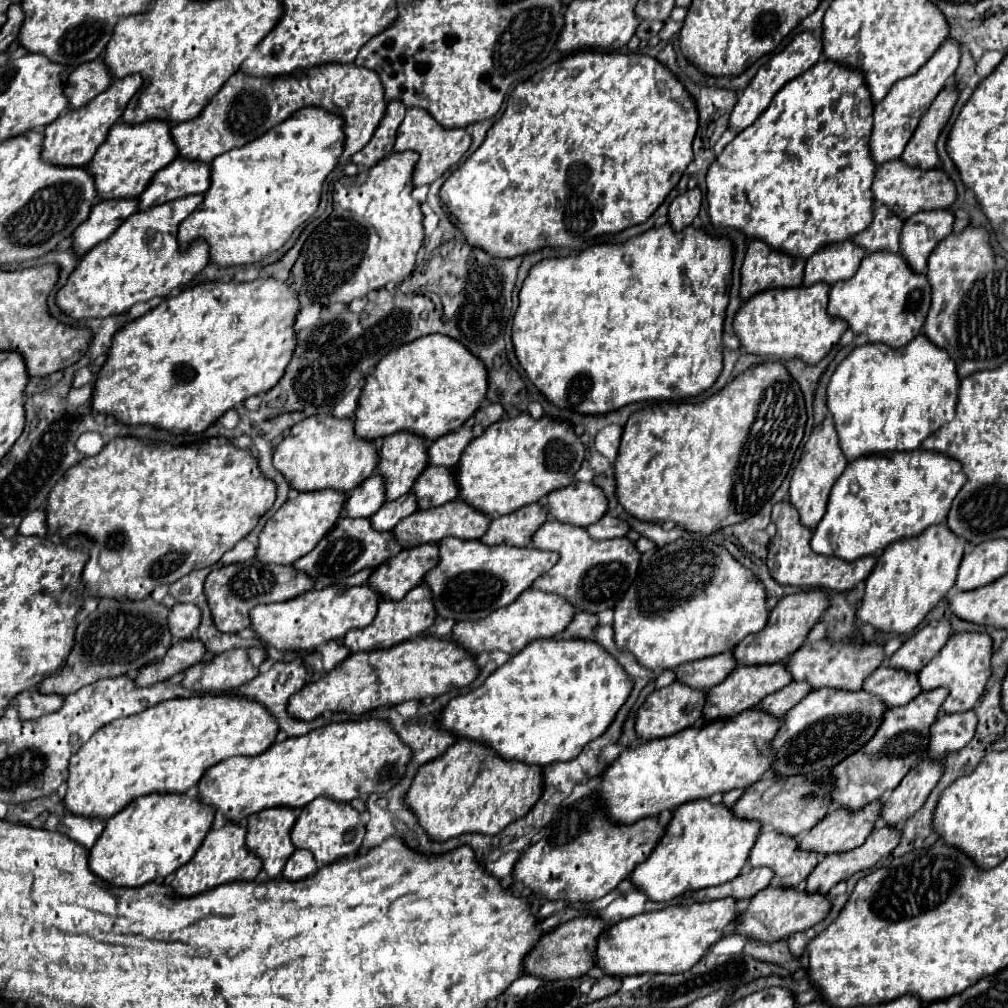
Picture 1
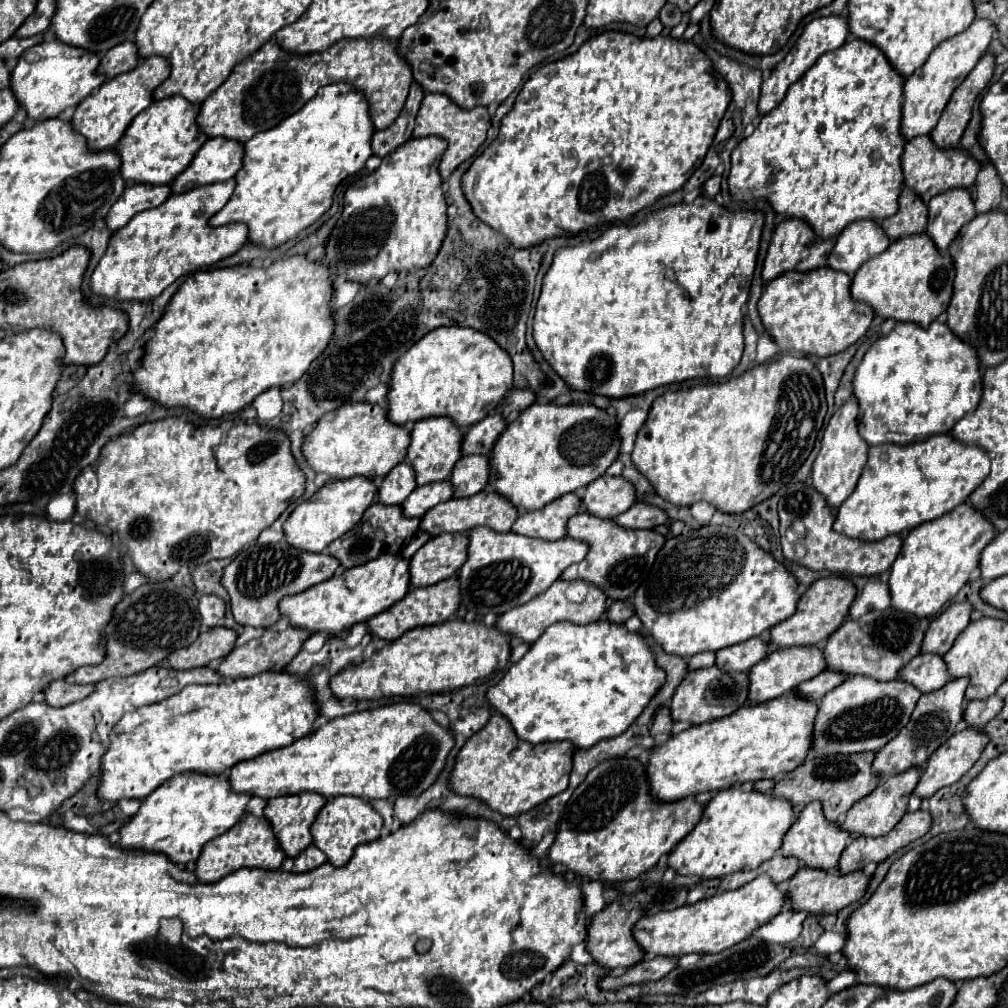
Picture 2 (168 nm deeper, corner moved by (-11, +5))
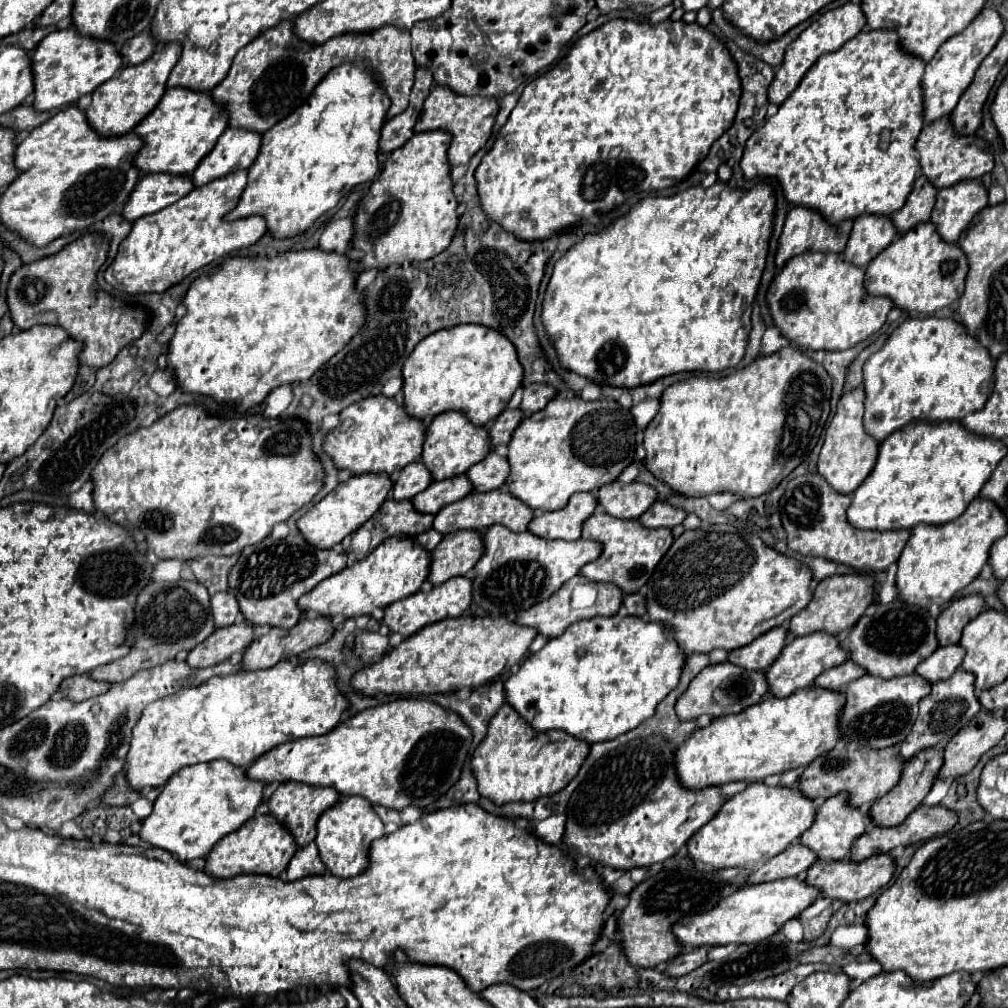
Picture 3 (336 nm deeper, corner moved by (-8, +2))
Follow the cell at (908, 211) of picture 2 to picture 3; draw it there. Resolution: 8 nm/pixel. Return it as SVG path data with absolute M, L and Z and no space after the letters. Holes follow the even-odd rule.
M917 177L913 183L913 191L909 193L905 205L891 215L891 221L899 233L913 229L919 223L927 223L935 205L935 189L925 181L925 177Z

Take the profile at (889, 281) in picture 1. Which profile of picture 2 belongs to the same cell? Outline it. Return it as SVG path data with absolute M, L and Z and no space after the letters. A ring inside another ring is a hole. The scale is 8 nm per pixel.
M926 232L898 238L880 256L870 258L852 280L852 296L870 304L876 314L902 322L916 322L928 328L942 312L946 312L954 286L954 262L950 254L940 254Z

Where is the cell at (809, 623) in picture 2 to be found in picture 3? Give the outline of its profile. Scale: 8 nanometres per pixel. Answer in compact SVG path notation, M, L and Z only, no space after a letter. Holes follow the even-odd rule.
M851 573L851 575L827 577L815 587L809 605L789 621L789 633L793 637L811 635L817 631L837 635L845 629L851 629L857 623L857 619L865 613L865 609L871 605L871 601L873 601L873 579L869 575Z

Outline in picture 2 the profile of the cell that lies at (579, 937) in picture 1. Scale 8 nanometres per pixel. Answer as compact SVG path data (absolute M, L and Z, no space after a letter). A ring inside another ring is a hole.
M654 884L642 890L636 890L632 894L622 894L612 904L608 904L606 910L598 912L590 920L586 948L590 950L590 954L600 966L608 970L614 970L614 968L628 970L636 962L640 962L640 958L644 958L644 950L640 950L640 946L636 946L636 940L632 940L632 926L646 914L652 916L652 914L658 914L660 910L672 910L672 908L684 906L686 898L688 898L686 886L664 886L664 884Z

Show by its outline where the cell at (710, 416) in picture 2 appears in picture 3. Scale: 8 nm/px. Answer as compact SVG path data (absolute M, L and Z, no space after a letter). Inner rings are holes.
M795 347L761 355L751 365L721 379L689 377L667 387L661 395L661 407L643 435L645 467L685 497L711 493L759 497L773 491L813 451L829 417L829 397L831 379L823 365L807 359Z

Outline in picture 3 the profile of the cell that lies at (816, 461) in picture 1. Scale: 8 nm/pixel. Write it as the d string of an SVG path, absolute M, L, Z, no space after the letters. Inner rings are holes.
M861 387L849 393L843 393L837 405L837 413L825 431L825 441L819 453L819 461L817 461L819 475L837 493L843 493L843 495L851 495L863 483L863 479L869 475L877 459L879 443L873 437L869 437L863 429L863 399L865 399L865 393Z

